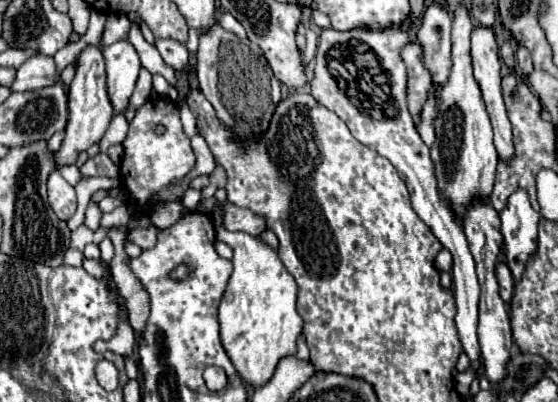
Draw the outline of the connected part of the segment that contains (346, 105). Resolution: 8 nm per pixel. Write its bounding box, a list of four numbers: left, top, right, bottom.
[311,23,479,369]

